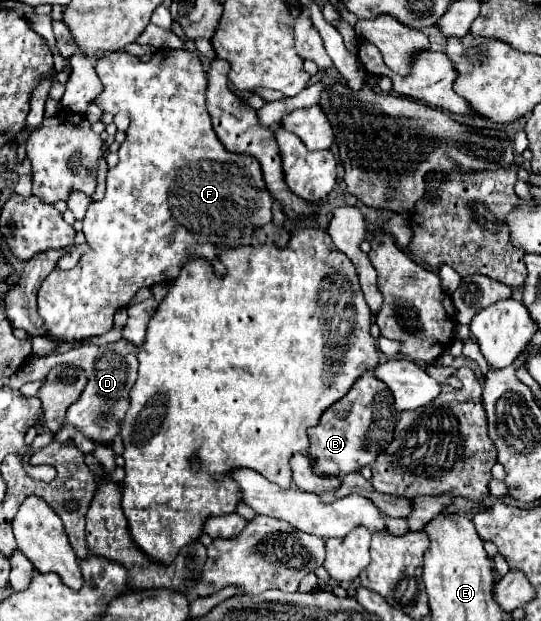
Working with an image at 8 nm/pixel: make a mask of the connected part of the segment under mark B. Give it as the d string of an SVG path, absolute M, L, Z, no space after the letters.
M371 371L367 375L361 375L355 381L355 387L351 387L351 391L339 399L339 403L333 403L329 409L325 409L315 427L307 429L311 443L309 461L313 471L319 475L341 477L357 473L365 465L371 465L377 455L391 443L397 417L399 413L393 405L391 391Z

